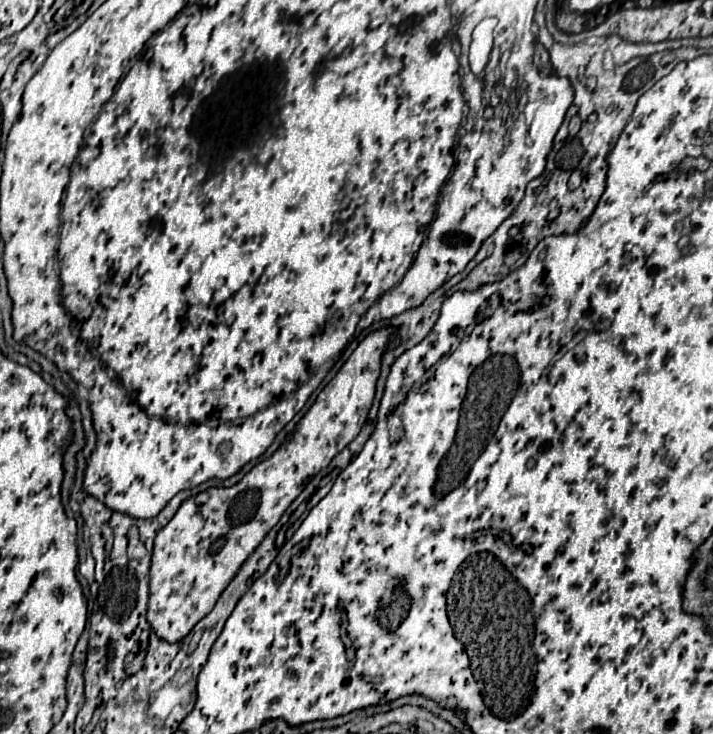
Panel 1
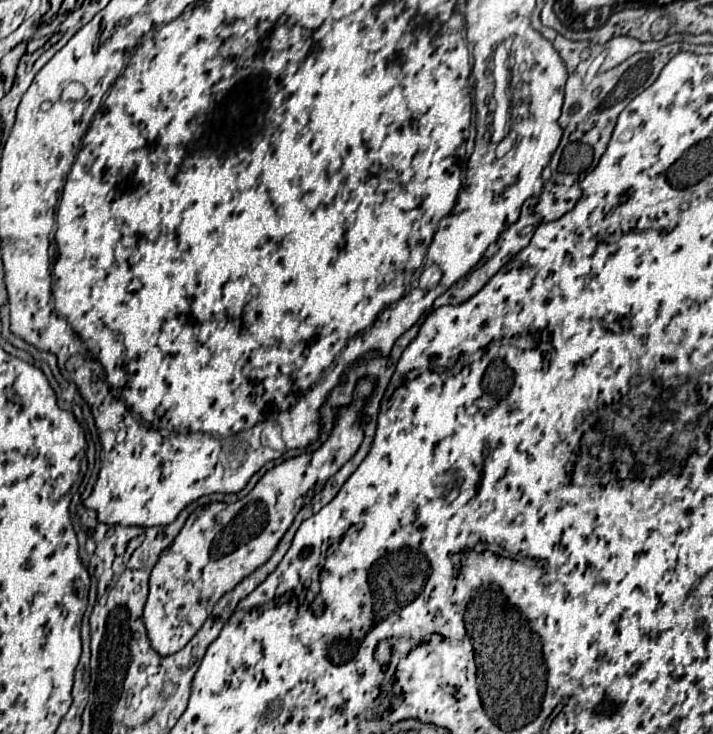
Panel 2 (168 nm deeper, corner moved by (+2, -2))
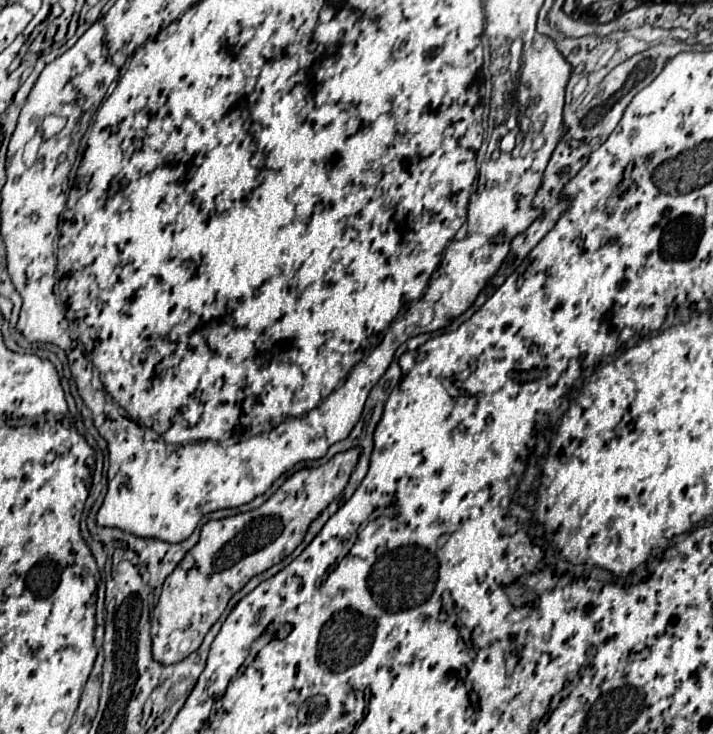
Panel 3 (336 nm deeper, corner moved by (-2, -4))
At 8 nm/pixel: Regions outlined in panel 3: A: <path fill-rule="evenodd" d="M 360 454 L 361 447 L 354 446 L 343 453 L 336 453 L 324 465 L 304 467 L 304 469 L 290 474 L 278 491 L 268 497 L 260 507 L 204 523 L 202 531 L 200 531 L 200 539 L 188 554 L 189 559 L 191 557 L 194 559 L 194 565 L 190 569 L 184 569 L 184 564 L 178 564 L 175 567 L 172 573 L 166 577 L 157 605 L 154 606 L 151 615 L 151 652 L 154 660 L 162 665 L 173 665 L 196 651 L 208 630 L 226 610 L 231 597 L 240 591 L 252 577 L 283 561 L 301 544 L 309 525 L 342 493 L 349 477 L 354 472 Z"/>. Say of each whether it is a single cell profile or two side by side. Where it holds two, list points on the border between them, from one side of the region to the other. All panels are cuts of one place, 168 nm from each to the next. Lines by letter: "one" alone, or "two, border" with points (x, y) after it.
A: one

